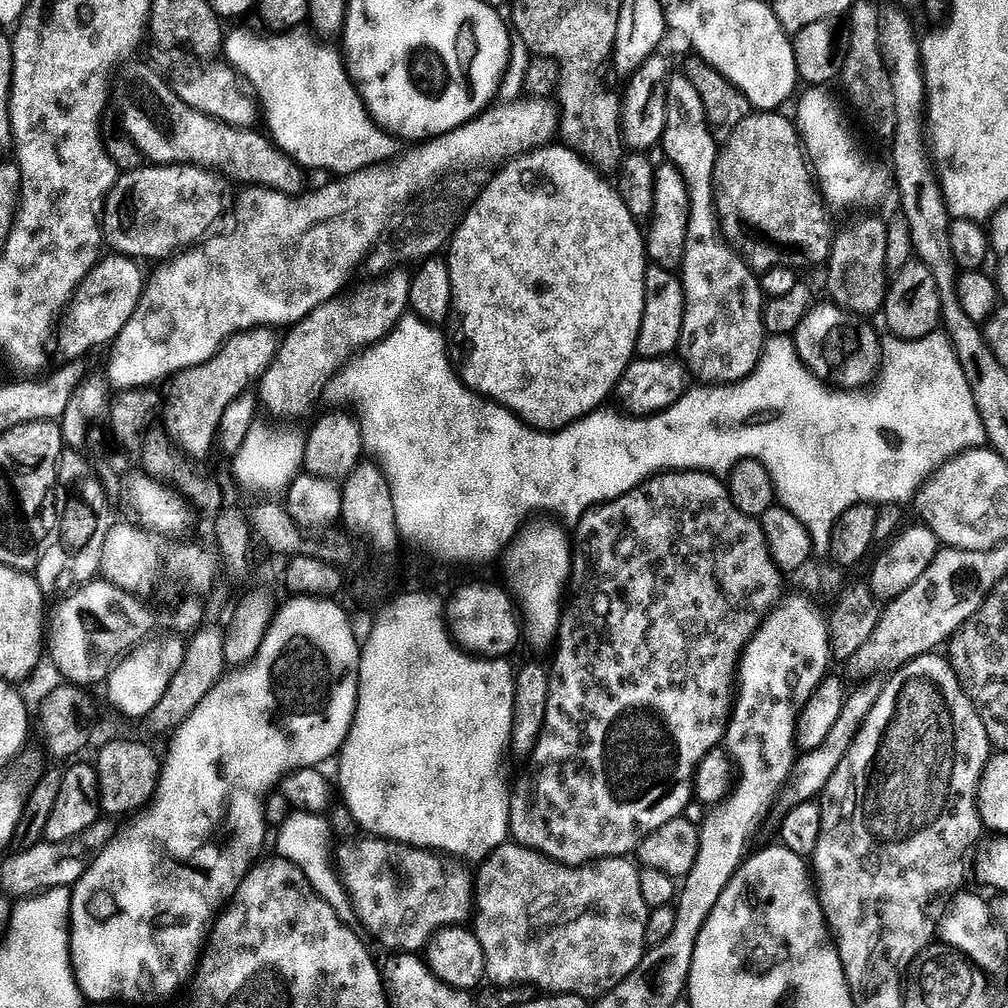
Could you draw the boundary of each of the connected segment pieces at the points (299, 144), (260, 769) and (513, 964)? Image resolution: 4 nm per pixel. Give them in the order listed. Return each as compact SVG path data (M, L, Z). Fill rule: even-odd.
M248 28L229 31L222 51L225 57L228 55L227 63L250 85L262 109L262 120L268 123L266 132L272 143L285 155L291 156L301 168L336 172L332 174L340 178L391 161L397 155L397 141L372 119L356 85L352 83L341 53L337 49L336 53L326 44L319 44L310 36L296 36L300 34L294 32L274 35L278 36L259 36Z
M262 642L256 656L248 664L241 670L233 671L233 676L225 675L220 683L214 686L214 690L202 700L198 710L194 710L194 714L190 714L190 718L186 718L186 722L181 728L177 728L171 737L172 749L168 752L168 761L167 758L163 761L160 785L156 787L156 794L147 805L146 811L139 817L141 820L129 832L124 832L121 836L119 833L97 855L101 856L89 863L84 877L71 889L72 972L76 975L76 985L80 987L80 995L85 1001L93 1000L96 1004L108 1004L111 1000L124 999L132 1004L152 1004L155 1000L164 1000L167 996L174 995L184 983L187 985L190 977L197 971L198 961L210 932L210 925L238 890L238 886L246 878L252 865L262 856L260 851L264 848L264 839L267 838L270 828L264 819L264 804L256 797L256 792L252 788L279 785L281 779L289 772L295 772L297 768L315 768L323 765L323 760L330 759L332 755L333 759L343 749L348 731L352 728L352 720L356 716L356 707L352 704L352 676L344 676L344 688L336 684L336 692L332 692L332 684L328 684L328 688L324 688L324 684L320 684L320 688L308 688L308 684L296 684L296 688L288 688L288 692L284 692L284 680L288 680L288 676L280 676L280 672L272 672L272 664L276 664L276 644ZM272 676L280 680L280 684L276 684L276 696L272 696Z
M506 842L501 848L496 848L491 854L489 854L487 860L483 861L479 865L480 873L474 876L474 920L476 916L476 925L474 925L474 931L478 942L482 946L482 954L486 958L486 976L489 981L493 980L493 985L499 986L501 989L508 990L513 986L531 986L533 989L539 990L544 994L555 994L558 996L583 996L585 998L599 998L605 996L610 990L614 990L614 986L618 986L622 981L630 974L634 974L634 970L638 970L638 966L642 962L644 953L648 951L650 947L650 939L648 940L648 915L650 915L650 909L648 904L642 896L642 885L640 883L640 871L635 863L628 858L613 858L610 860L597 859L591 864L582 864L579 866L573 866L571 864L560 864L557 860L551 860L548 856L541 855L540 852L532 852L529 848L523 848L521 844L515 842Z

